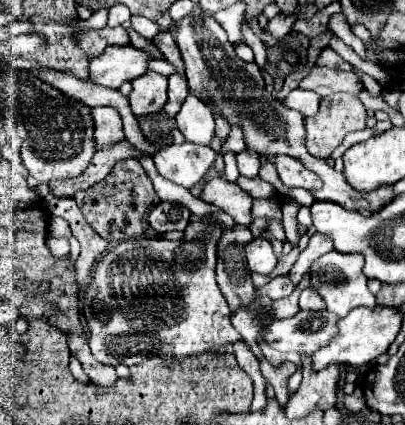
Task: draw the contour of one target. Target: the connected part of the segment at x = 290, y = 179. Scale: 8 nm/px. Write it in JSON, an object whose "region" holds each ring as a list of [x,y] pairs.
{"region":[[[276,156],[276,168],[282,184],[288,188],[304,188],[310,192],[320,188],[322,180],[312,170],[306,170],[306,166],[302,166],[302,162],[298,162],[296,158]]]}

